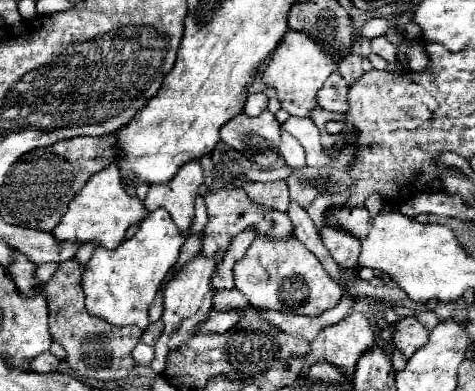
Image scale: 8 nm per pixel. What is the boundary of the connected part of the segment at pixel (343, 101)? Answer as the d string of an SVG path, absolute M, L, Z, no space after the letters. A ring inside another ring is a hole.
M334 71L334 73L326 79L322 91L318 91L318 103L320 103L320 107L326 109L326 111L346 113L346 111L348 111L348 99L346 99L346 95L348 95L348 85L346 85L346 81L342 79L342 75Z

